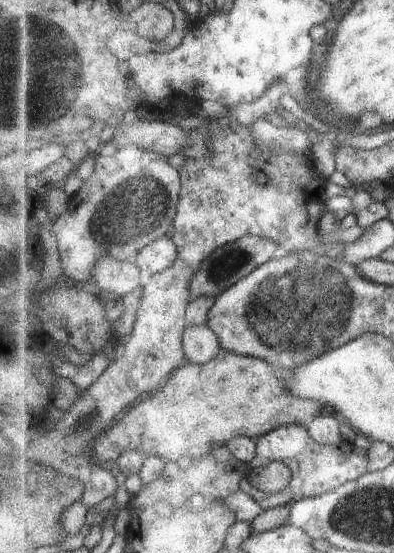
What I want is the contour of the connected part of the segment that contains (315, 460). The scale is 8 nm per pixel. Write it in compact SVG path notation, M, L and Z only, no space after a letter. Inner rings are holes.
M292 424L277 427L257 438L256 457L246 464L248 469L268 465L270 461L280 460L292 470L289 484L279 492L266 493L243 479L241 489L253 497L263 510L292 504L301 499L317 496L343 486L347 481L359 478L368 469L368 450L356 447L353 442L343 441L339 446L318 443L307 430L306 425Z

